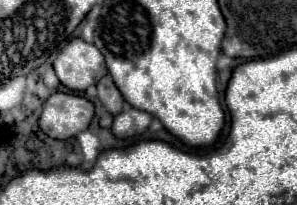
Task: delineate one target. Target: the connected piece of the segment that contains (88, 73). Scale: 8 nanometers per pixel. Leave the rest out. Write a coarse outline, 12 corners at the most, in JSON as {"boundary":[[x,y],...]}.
{"boundary":[[82,39],[58,53],[54,71],[78,93],[108,73],[102,53]]}

